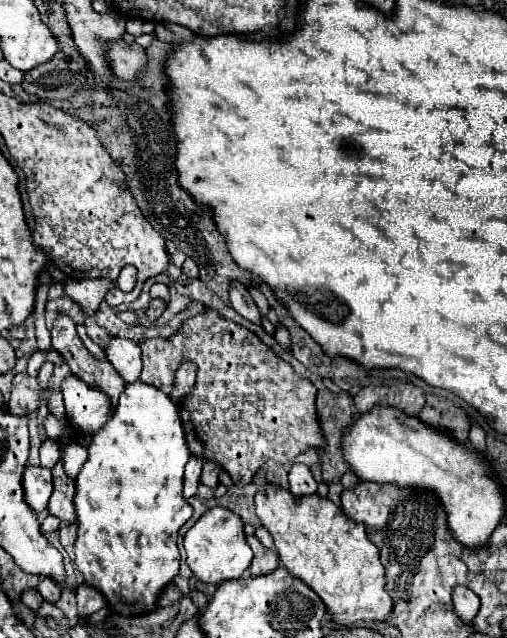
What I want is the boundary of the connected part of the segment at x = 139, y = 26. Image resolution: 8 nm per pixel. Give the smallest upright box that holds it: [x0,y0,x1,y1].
[126,17,155,37]

